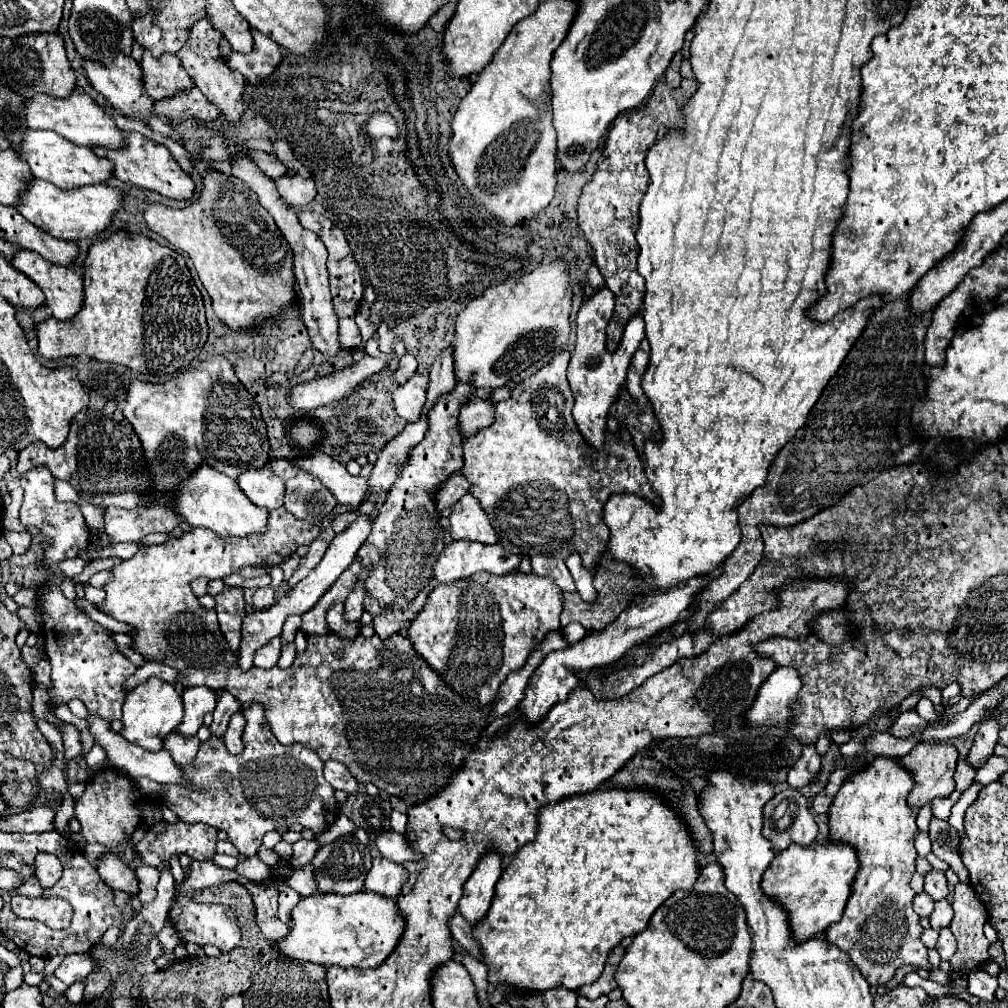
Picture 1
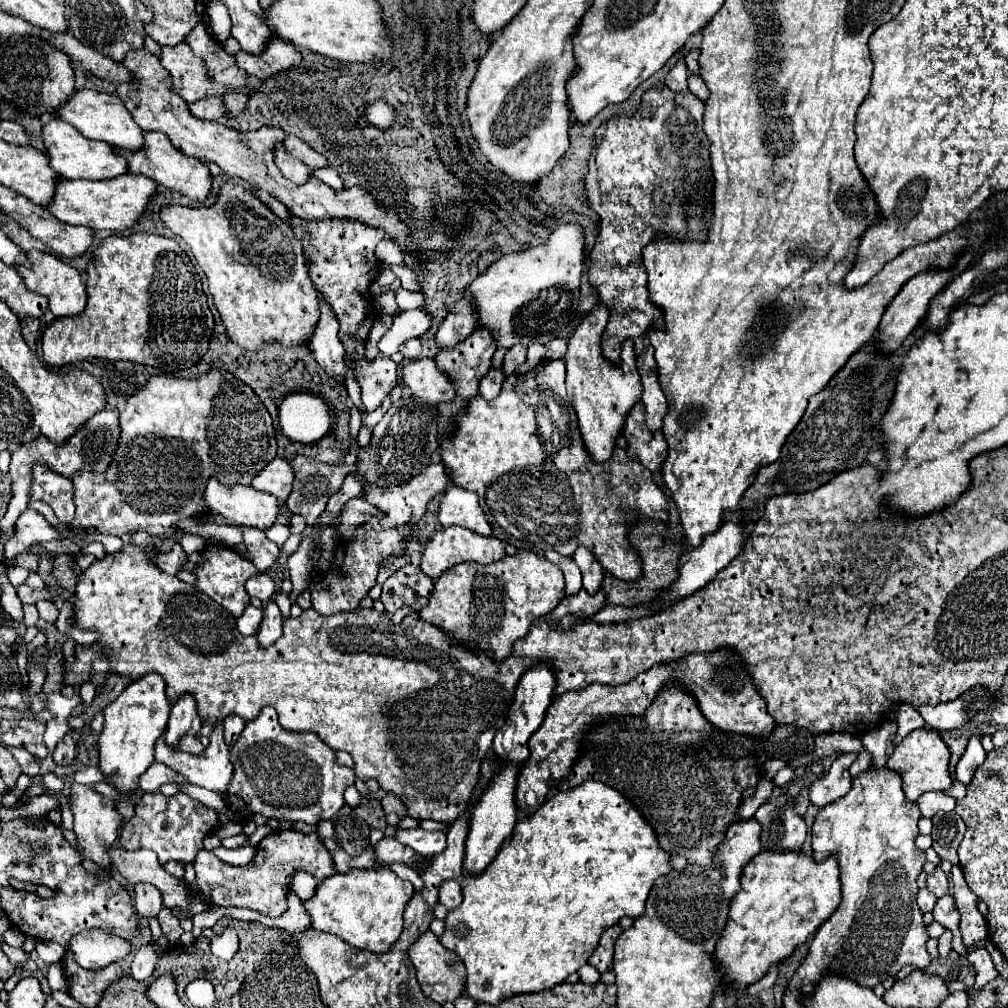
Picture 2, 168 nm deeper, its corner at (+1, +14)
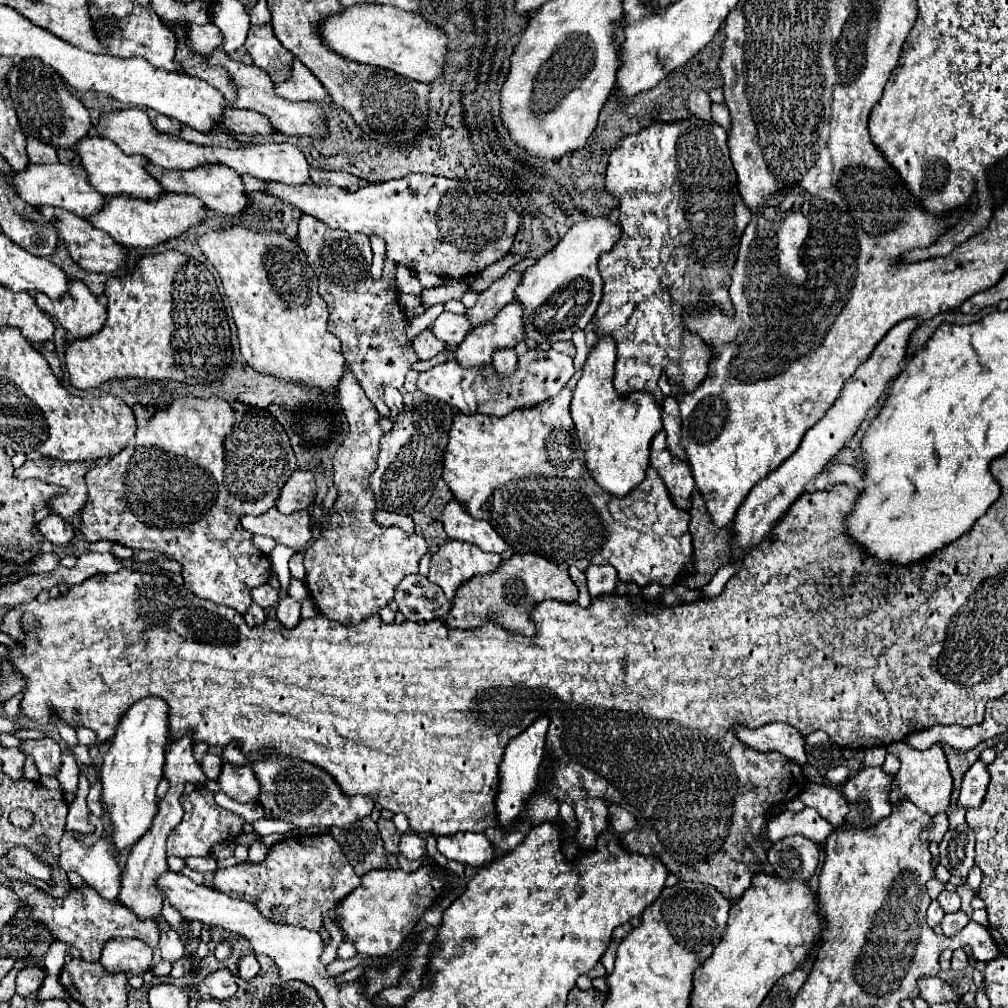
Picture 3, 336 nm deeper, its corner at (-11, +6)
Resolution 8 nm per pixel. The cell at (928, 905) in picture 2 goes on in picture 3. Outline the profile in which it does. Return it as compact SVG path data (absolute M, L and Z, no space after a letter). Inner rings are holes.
M937 900L931 902L929 908L927 908L927 926L931 926L931 928L939 926L939 922L941 922L943 916L945 916L945 912L943 912L943 908L937 904Z

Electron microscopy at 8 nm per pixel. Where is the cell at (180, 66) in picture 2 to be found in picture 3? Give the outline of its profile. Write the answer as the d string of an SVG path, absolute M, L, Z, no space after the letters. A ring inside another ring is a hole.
M215 50L211 56L207 56L207 62L225 66L227 72L231 74L235 86L239 86L237 102L233 104L235 108L247 108L247 110L255 110L255 112L265 114L269 118L269 122L273 124L273 128L287 134L287 136L311 136L311 138L327 136L327 118L325 118L325 112L319 104L289 102L289 100L277 96L275 84L271 82L271 78L267 78L267 74L263 70L259 70L257 66L247 66L243 62L235 62L227 54L223 54L221 50Z

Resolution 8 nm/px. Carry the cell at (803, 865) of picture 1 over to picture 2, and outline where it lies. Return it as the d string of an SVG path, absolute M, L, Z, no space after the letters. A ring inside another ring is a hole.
M763 850L759 852L745 868L741 876L741 890L731 900L727 926L717 940L715 962L723 966L725 978L723 982L735 982L737 988L745 988L759 980L771 964L777 964L793 954L793 950L803 944L839 906L841 902L841 884L839 884L839 864L835 856L827 856L817 862L813 856L807 856L801 850L791 852L775 852Z

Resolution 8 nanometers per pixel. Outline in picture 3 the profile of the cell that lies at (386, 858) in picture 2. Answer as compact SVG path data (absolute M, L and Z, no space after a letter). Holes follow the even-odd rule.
M405 832L401 836L401 844L399 844L399 852L409 858L409 860L419 860L427 854L425 850L425 836L423 834L415 834L415 832Z

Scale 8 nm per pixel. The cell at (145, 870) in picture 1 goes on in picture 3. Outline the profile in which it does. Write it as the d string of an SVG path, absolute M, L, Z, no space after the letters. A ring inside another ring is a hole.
M159 922L161 928L161 942L159 942L159 950L161 950L161 958L167 962L175 962L183 956L183 942L179 940L179 934L171 930L171 926L167 926L167 922Z

